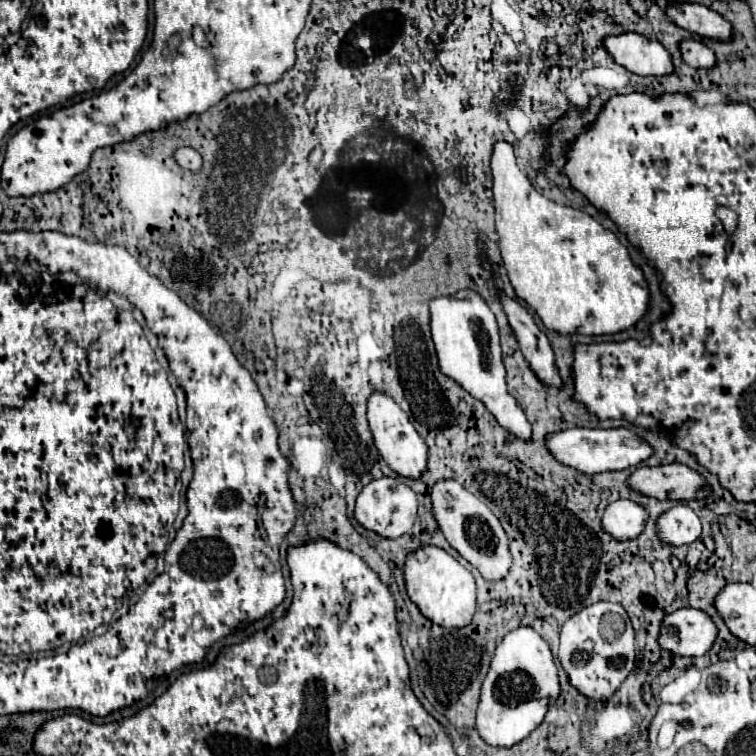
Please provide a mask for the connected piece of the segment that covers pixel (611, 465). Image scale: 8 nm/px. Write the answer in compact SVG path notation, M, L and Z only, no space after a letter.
M565 429L559 433L551 433L545 437L545 445L561 465L569 465L571 469L577 469L579 473L593 475L603 471L621 471L635 467L637 463L645 461L651 455L651 447L637 437L635 433L627 429Z

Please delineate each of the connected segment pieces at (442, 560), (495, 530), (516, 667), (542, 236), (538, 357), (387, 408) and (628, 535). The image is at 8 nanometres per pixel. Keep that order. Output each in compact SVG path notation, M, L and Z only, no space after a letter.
M425 545L407 555L403 575L407 595L427 619L441 627L469 625L475 613L475 579L455 557L435 545Z
M453 479L437 481L431 489L431 503L433 503L433 515L439 523L439 529L443 531L447 543L465 557L473 567L479 569L479 573L489 579L497 581L507 575L511 567L511 553L507 547L507 535L499 523L499 519L491 513L487 505L483 505L473 493L469 493L461 483Z
M517 627L503 637L491 659L489 673L481 687L477 731L489 745L511 747L525 739L543 721L557 695L559 679L549 645L533 627Z
M497 141L491 155L491 175L495 193L495 223L499 233L499 249L509 275L509 281L523 301L537 311L547 329L559 333L605 335L631 327L647 309L649 289L643 273L631 263L627 249L619 239L603 229L591 215L557 205L533 189L531 181L517 167L513 145Z
M501 293L501 305L529 367L541 381L553 387L561 387L561 379L555 369L553 349L547 341L547 335L535 325L531 313L523 305L519 305L519 301L505 297L505 293Z
M373 391L367 401L367 419L369 419L373 439L375 439L375 447L379 449L379 453L387 461L387 465L401 477L419 477L425 471L427 445L419 437L415 427L409 423L407 415L393 401L393 397L385 395L383 391Z
M621 499L605 509L601 525L615 541L627 541L627 539L635 539L643 531L645 519L647 513L643 507L639 507L633 501Z

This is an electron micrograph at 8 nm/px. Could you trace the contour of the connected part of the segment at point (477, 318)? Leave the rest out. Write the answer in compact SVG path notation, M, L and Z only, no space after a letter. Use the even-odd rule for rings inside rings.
M465 291L465 297L441 297L429 303L431 311L431 337L437 349L439 369L453 381L457 381L471 397L479 399L515 437L529 439L531 425L517 405L517 401L507 393L505 385L505 367L501 361L501 345L499 345L499 329L495 315L489 311L483 297L475 291Z

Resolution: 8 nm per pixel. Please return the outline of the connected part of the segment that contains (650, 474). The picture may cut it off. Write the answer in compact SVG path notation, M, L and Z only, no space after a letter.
M681 463L639 467L629 475L629 489L647 497L675 501L693 501L709 495L703 477Z

